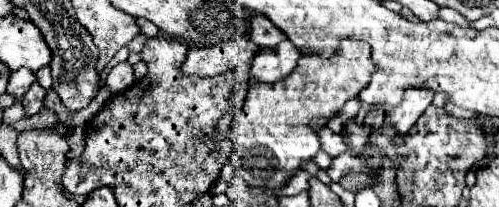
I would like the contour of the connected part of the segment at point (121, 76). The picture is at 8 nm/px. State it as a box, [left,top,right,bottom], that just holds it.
[106,62,134,94]

